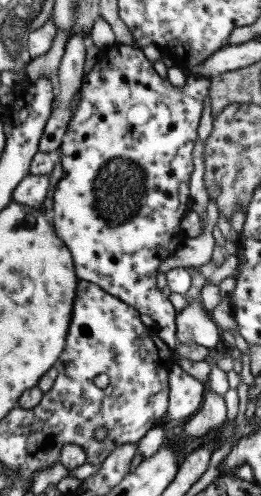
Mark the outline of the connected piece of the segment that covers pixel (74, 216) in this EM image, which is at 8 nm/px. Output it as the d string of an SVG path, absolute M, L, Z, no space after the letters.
M120 43L116 48L118 56L114 56L112 64L96 64L94 70L88 72L88 76L82 81L80 88L80 98L77 104L77 110L73 118L67 126L67 131L64 133L62 144L60 144L60 160L63 166L63 177L60 178L55 185L54 195L52 196L52 228L55 230L58 238L68 246L72 258L74 260L76 276L79 280L92 282L107 291L108 294L115 296L126 304L135 308L140 315L152 317L155 327L158 331L157 340L168 344L174 348L177 343L175 319L177 312L167 296L165 296L157 286L156 275L160 263L173 255L179 248L183 240L182 237L177 237L177 232L181 231L182 219L184 214L190 209L190 175L194 169L193 148L197 140L197 128L200 124L200 118L204 107L204 99L209 96L211 81L202 76L190 74L186 78L186 83L183 87L174 87L166 78L162 78L153 67L153 62L148 60L147 56L142 52L142 49L136 46Z

